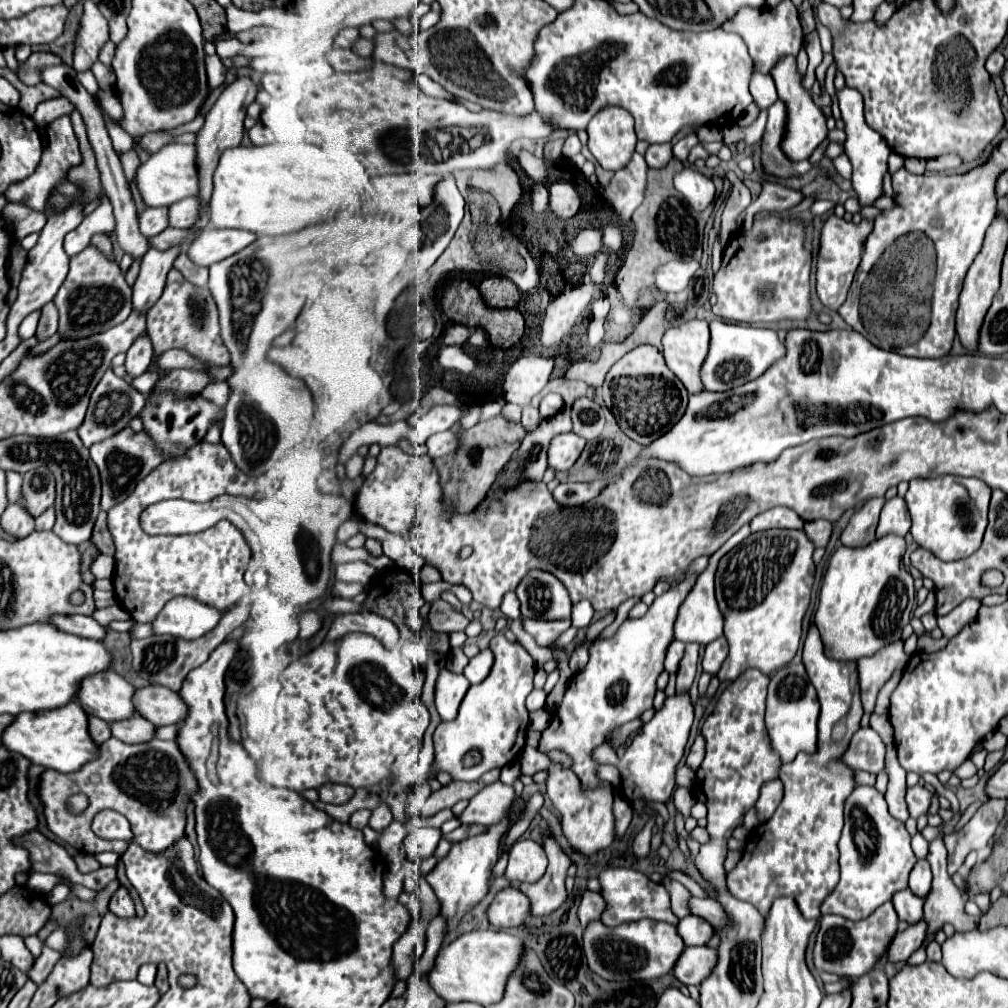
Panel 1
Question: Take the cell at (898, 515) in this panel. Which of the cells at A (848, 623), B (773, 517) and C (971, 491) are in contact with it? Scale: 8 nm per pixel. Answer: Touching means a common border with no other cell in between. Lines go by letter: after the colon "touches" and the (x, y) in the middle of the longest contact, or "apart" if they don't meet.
A: touches (890, 535)
B: apart
C: touches (909, 514)

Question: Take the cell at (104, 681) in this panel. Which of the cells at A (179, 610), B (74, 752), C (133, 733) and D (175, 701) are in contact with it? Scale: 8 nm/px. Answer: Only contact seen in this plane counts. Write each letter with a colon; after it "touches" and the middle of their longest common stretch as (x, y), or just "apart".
A: apart
B: touches (82, 707)
C: touches (123, 720)
D: touches (135, 701)

